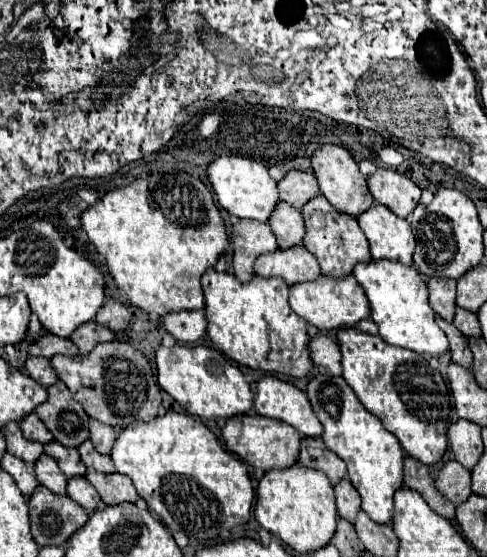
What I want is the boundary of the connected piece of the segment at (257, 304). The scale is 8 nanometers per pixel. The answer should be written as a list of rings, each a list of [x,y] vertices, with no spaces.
[[[210,268],[202,276],[202,290],[206,298],[208,336],[228,358],[252,370],[284,374],[290,378],[304,378],[312,372],[314,362],[308,350],[308,324],[292,312],[288,284],[282,278],[254,276],[248,284],[242,284],[234,274],[222,274]]]

